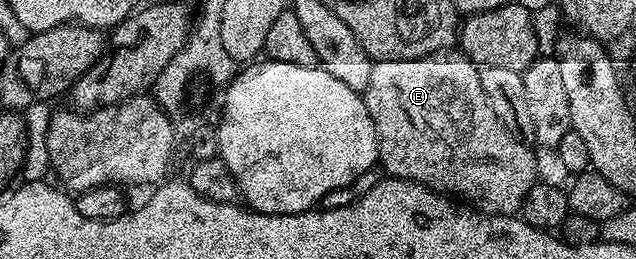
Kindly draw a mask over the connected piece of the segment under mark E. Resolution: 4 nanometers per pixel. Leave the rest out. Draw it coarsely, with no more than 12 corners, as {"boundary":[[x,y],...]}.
{"boundary":[[463,54],[378,60],[380,167],[490,214],[539,180]]}

